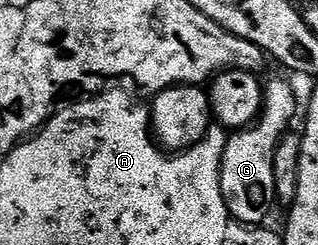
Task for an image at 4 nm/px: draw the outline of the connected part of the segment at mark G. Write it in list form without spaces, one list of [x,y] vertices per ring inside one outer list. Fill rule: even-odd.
[[[276,78],[266,82],[264,87],[264,107],[260,117],[252,126],[235,131],[229,137],[220,169],[220,187],[227,210],[231,212],[232,218],[251,226],[263,225],[263,221],[276,206],[274,158],[298,108],[294,90],[286,81]]]

